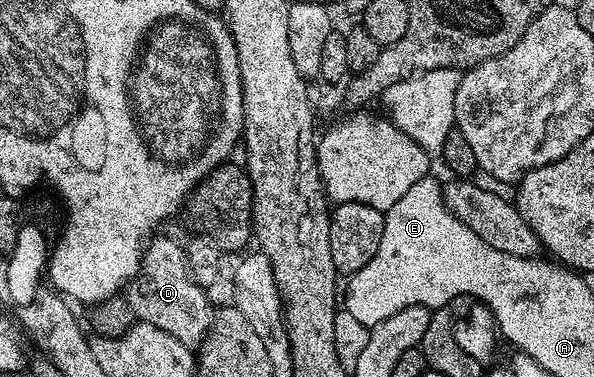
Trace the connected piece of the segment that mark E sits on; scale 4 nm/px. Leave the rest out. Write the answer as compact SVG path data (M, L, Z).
M422 179L397 204L390 207L383 216L385 229L381 233L381 245L377 245L377 253L373 253L365 269L346 280L347 296L344 299L342 296L342 306L353 313L354 319L361 321L361 325L373 328L385 321L385 317L393 317L393 313L410 307L446 307L452 302L450 299L455 299L458 295L472 295L475 298L472 300L486 305L489 300L495 299L495 295L499 295L497 299L501 299L501 283L515 285L517 281L529 279L529 285L533 285L535 281L539 281L539 285L553 285L553 281L567 281L571 276L570 270L549 267L542 263L542 258L518 259L516 255L498 251L493 245L485 245L485 241L481 241L481 237L477 237L477 233L473 233L473 229L465 226L451 211L442 186L439 187L433 179Z

